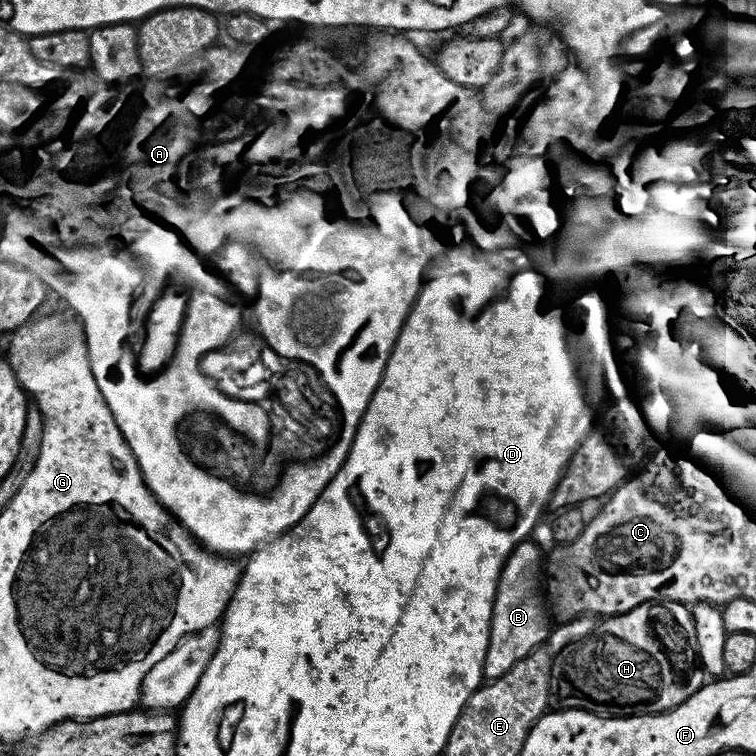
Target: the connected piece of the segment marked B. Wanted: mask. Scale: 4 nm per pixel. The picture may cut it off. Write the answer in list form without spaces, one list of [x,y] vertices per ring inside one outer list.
[[[527,539],[517,544],[500,571],[500,580],[496,584],[496,601],[492,603],[492,628],[488,632],[488,638],[494,638],[494,642],[488,642],[492,656],[490,662],[484,662],[485,677],[495,678],[513,671],[519,665],[516,664],[519,660],[526,659],[539,644],[541,647],[548,639],[550,623],[548,624],[547,618],[544,617],[544,604],[540,601],[539,590],[536,589],[536,575],[540,572],[540,552],[532,543],[531,539]]]

